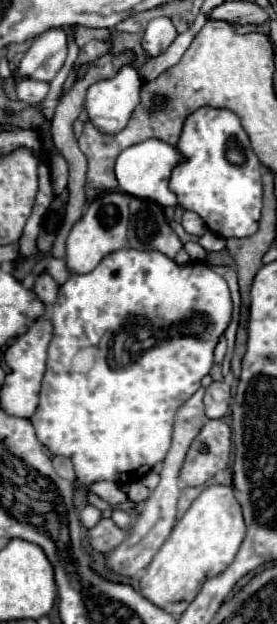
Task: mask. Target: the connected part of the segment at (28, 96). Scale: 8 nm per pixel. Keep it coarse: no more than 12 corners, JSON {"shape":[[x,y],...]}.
{"shape":[[23,79],[17,97],[29,105],[45,99],[49,83]]}

